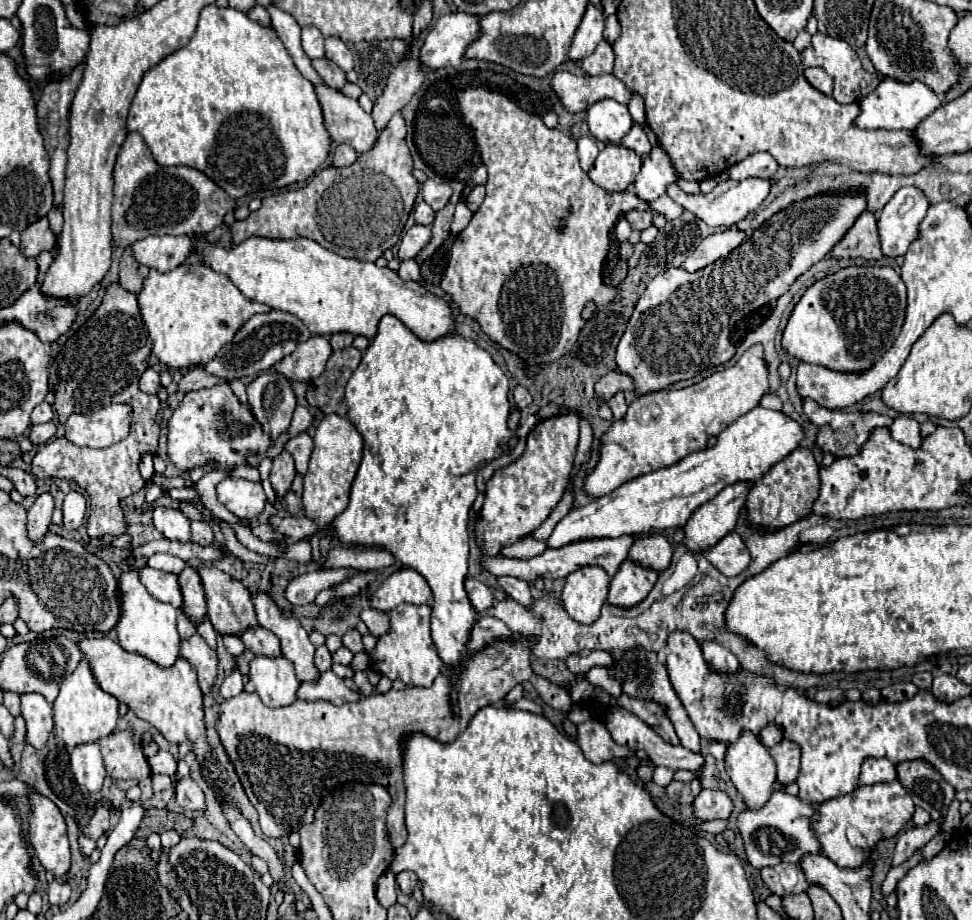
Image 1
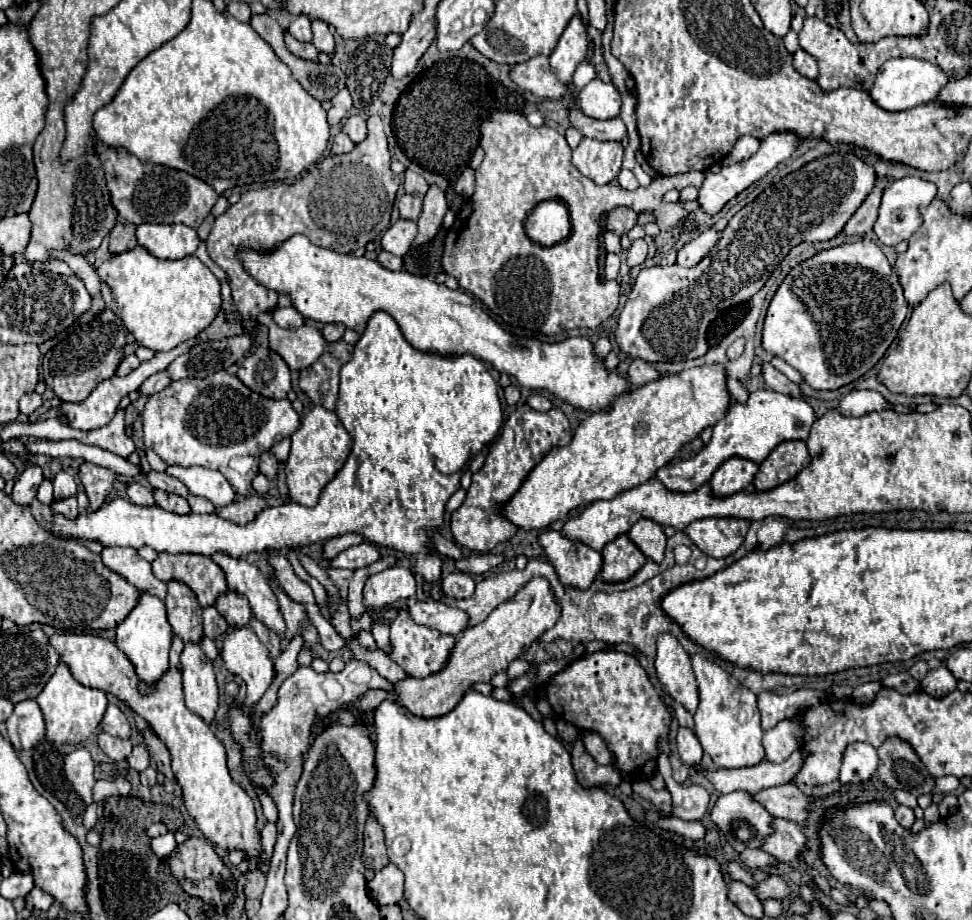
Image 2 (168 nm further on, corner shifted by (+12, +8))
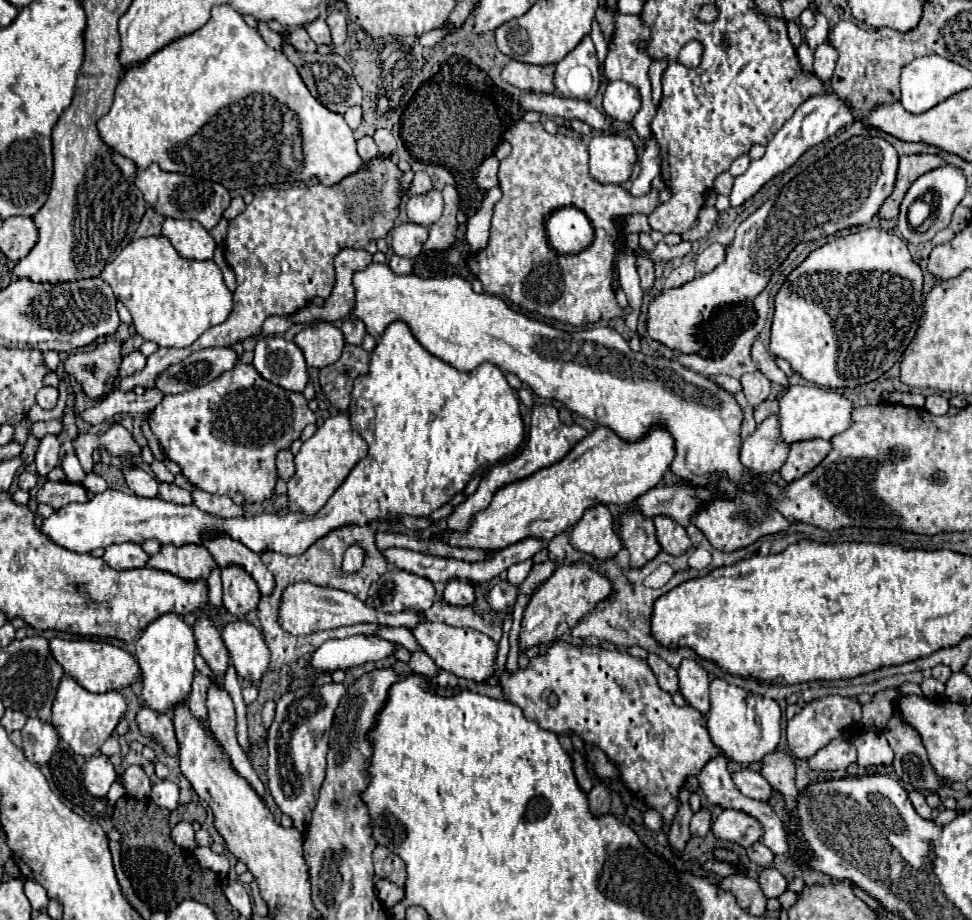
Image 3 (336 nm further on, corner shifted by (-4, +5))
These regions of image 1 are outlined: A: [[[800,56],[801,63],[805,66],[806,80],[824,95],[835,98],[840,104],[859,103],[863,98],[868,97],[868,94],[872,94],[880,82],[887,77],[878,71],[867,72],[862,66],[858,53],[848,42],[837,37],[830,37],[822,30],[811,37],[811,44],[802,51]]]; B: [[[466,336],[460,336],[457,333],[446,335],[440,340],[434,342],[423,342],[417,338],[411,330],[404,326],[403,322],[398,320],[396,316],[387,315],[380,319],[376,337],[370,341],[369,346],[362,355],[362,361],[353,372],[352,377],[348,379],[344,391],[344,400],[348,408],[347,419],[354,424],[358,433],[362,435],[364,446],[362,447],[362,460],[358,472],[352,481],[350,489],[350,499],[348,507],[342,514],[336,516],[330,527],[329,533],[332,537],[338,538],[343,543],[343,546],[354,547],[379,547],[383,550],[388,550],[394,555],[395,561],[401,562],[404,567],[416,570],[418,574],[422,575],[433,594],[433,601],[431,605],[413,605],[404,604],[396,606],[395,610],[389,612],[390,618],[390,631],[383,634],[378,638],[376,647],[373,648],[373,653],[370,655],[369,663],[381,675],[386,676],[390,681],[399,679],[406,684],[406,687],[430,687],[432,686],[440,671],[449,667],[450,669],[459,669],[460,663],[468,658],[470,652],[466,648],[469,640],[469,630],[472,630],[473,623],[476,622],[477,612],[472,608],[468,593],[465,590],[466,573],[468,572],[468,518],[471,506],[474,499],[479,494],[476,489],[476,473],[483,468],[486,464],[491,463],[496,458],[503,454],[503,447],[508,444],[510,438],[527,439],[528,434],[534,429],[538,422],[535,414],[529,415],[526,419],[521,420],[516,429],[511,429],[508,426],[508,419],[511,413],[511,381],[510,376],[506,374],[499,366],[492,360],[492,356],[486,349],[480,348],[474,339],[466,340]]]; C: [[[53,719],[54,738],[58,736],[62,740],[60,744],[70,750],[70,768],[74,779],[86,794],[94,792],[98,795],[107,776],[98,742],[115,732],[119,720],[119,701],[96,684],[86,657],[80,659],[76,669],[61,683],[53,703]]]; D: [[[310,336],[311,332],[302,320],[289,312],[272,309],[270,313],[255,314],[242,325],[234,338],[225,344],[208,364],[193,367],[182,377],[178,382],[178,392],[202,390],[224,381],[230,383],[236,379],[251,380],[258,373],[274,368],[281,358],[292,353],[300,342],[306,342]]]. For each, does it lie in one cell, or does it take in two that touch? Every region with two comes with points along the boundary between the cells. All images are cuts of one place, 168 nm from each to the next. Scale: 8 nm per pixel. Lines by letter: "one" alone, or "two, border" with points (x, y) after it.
A: two, border (805, 67), (821, 67), (827, 73), (832, 81), (833, 96)
B: two, border (430, 606), (431, 640), (445, 666)
C: two, border (97, 743), (95, 741), (81, 743), (75, 745), (70, 750)
D: two, border (202, 366), (207, 373), (224, 380)

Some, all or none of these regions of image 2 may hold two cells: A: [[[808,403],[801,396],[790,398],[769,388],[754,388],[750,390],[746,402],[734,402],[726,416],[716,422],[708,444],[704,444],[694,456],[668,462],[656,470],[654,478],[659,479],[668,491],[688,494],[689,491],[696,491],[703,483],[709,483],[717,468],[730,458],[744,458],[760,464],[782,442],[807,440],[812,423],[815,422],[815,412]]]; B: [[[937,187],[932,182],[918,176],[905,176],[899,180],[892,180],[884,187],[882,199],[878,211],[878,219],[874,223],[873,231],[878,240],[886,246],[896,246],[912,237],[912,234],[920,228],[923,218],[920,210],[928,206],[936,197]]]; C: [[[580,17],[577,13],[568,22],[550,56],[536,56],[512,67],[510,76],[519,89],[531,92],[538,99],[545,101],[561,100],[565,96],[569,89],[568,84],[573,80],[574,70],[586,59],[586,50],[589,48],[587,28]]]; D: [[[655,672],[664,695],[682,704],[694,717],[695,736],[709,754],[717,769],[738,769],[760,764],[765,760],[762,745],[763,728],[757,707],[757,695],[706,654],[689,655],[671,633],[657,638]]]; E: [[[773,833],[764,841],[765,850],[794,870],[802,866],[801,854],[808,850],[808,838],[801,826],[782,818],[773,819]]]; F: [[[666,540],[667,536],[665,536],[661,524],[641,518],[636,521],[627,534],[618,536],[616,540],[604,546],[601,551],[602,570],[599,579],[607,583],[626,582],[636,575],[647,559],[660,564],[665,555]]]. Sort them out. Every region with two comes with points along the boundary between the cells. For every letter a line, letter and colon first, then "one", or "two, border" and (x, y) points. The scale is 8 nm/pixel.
A: one
B: one
C: two, border (549, 56), (551, 70), (567, 85)
D: two, border (691, 655), (690, 664), (696, 677), (698, 692), (698, 704), (693, 715)
E: one
F: two, border (627, 534), (630, 541), (647, 558)

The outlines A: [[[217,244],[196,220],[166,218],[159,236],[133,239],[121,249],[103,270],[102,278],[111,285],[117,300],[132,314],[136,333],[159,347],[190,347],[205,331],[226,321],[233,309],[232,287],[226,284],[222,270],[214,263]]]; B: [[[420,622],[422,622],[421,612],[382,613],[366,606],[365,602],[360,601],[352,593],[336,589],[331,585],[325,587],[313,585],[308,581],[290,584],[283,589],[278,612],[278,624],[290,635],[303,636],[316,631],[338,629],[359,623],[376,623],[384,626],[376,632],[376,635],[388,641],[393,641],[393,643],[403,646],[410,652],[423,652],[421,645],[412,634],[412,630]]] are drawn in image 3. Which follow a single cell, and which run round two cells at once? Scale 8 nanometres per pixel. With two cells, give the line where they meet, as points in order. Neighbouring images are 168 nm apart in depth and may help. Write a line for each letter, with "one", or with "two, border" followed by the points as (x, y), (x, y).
A: two, border (160, 234), (163, 234), (182, 256), (196, 260), (212, 260)
B: two, border (384, 627), (407, 627), (411, 630)

